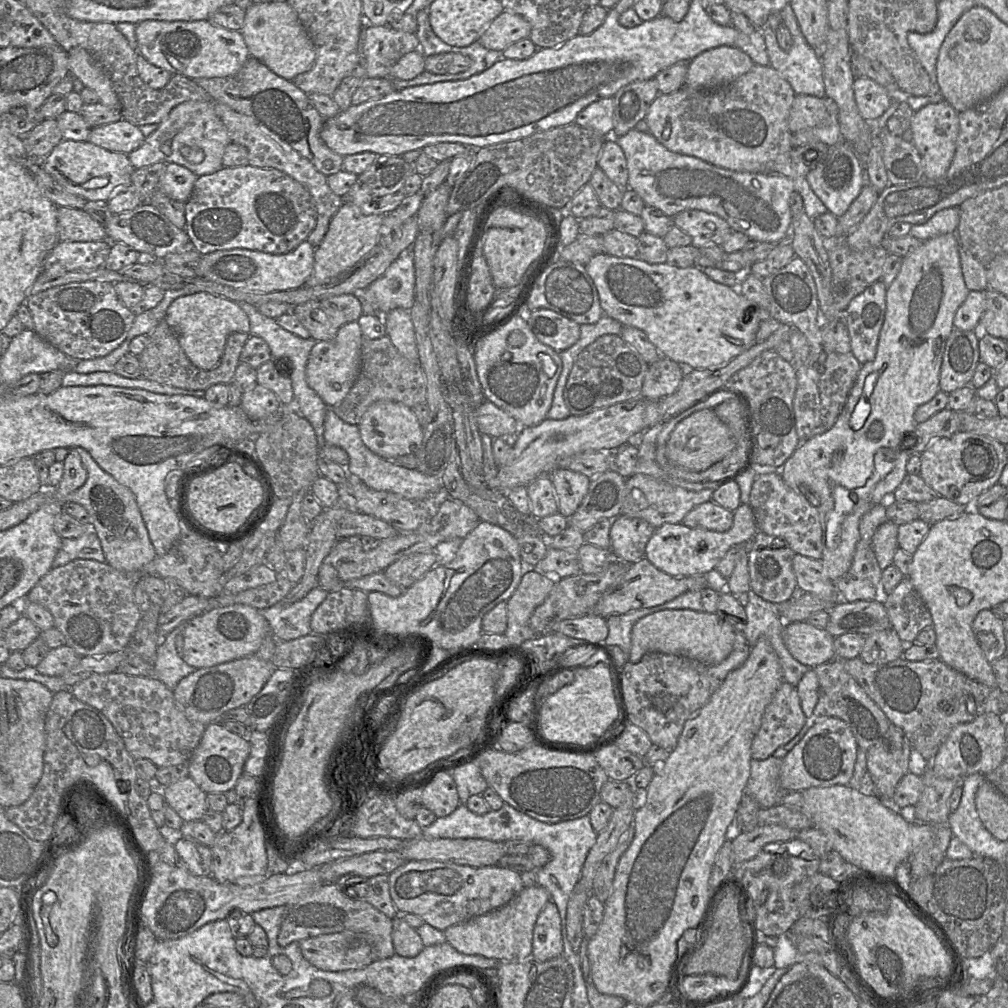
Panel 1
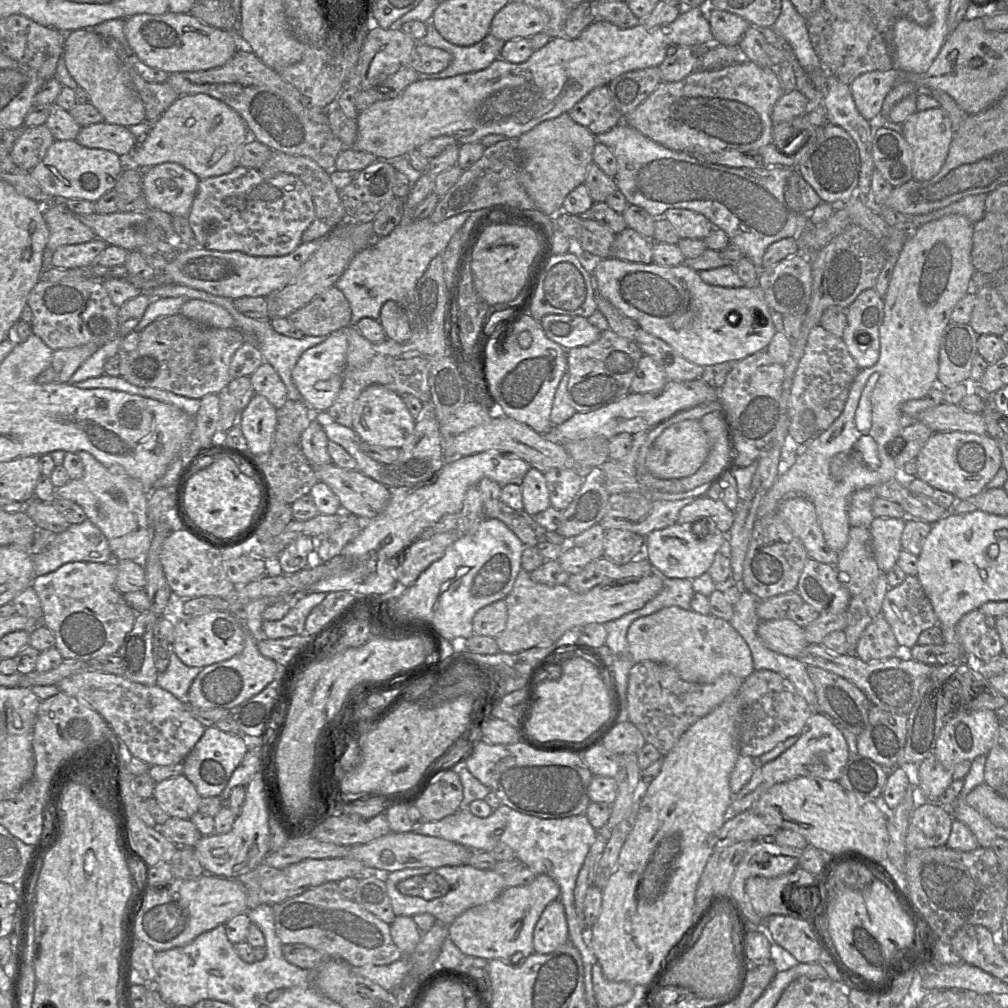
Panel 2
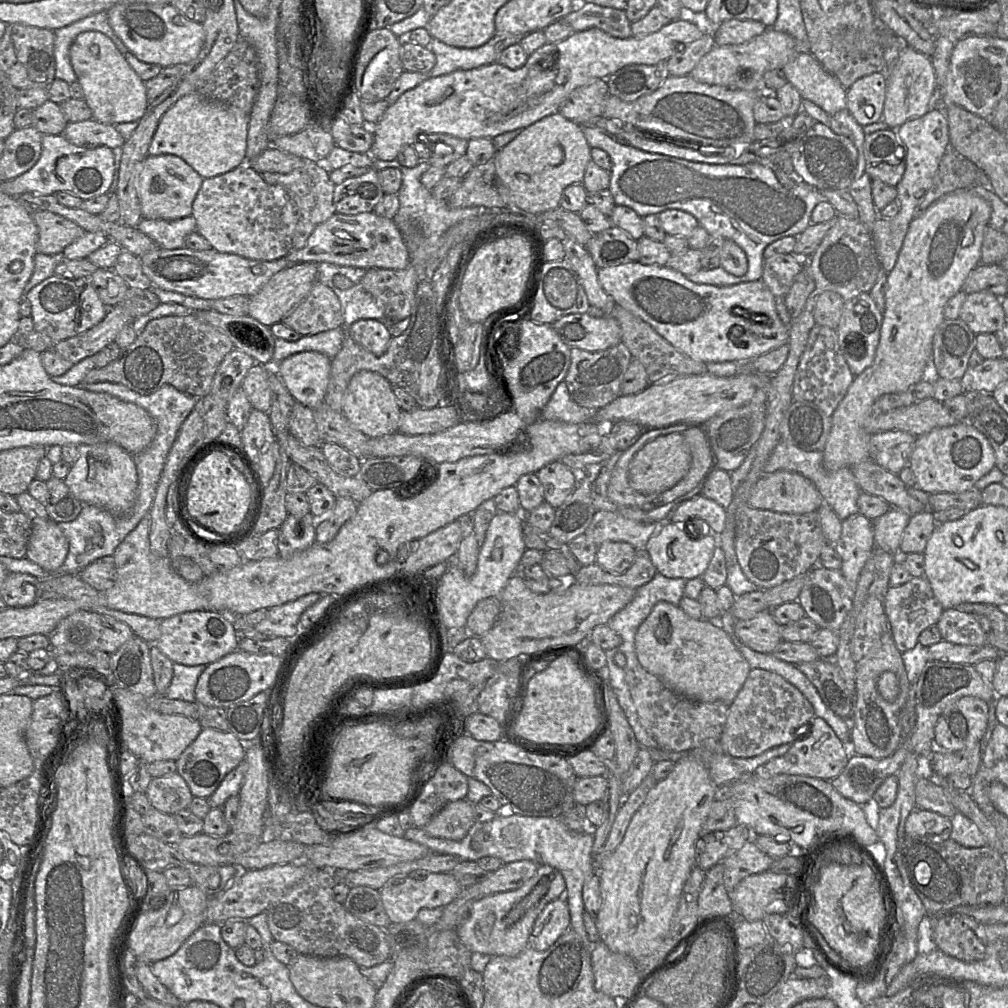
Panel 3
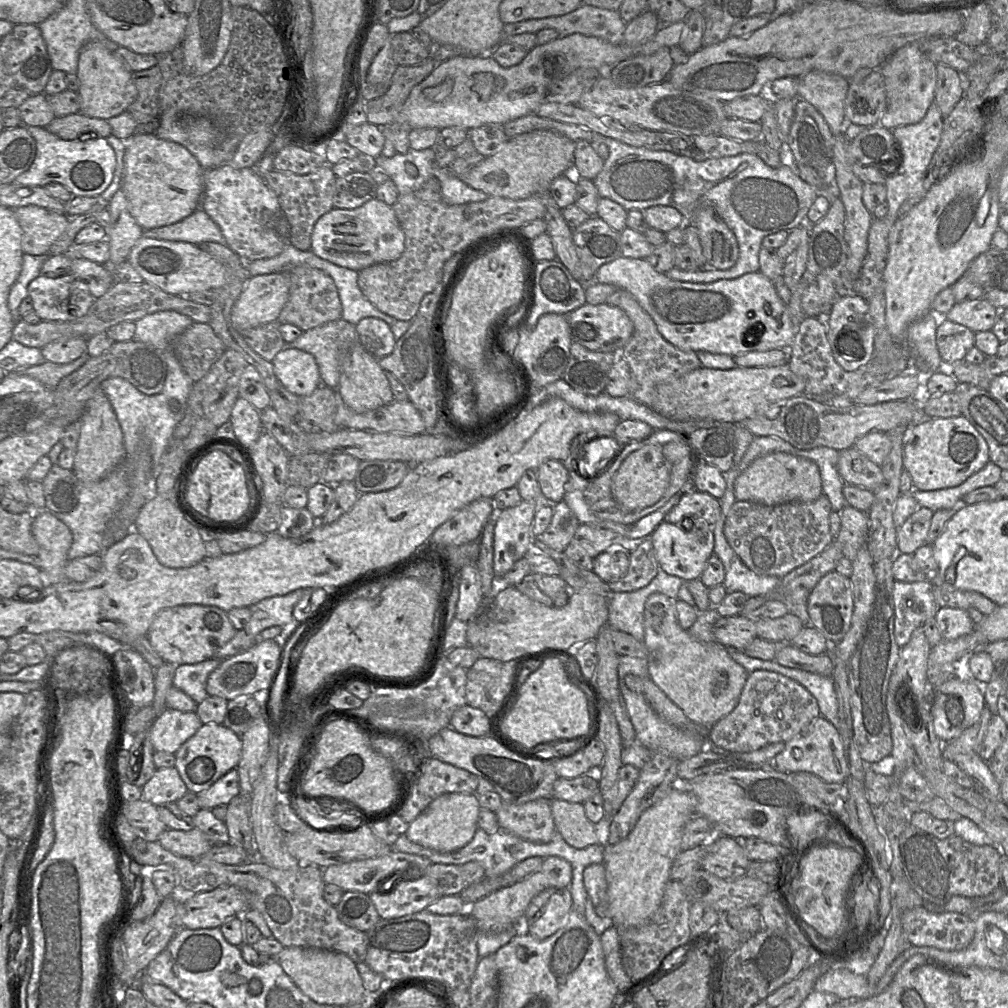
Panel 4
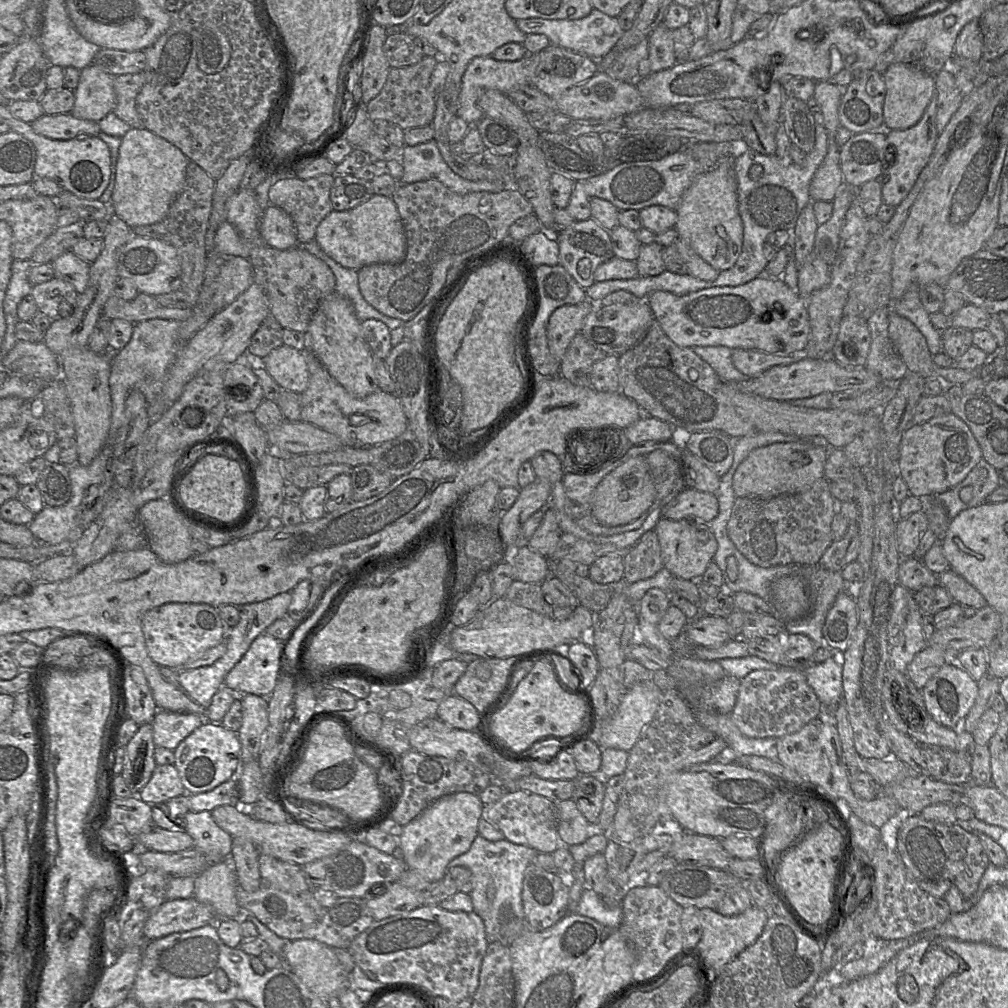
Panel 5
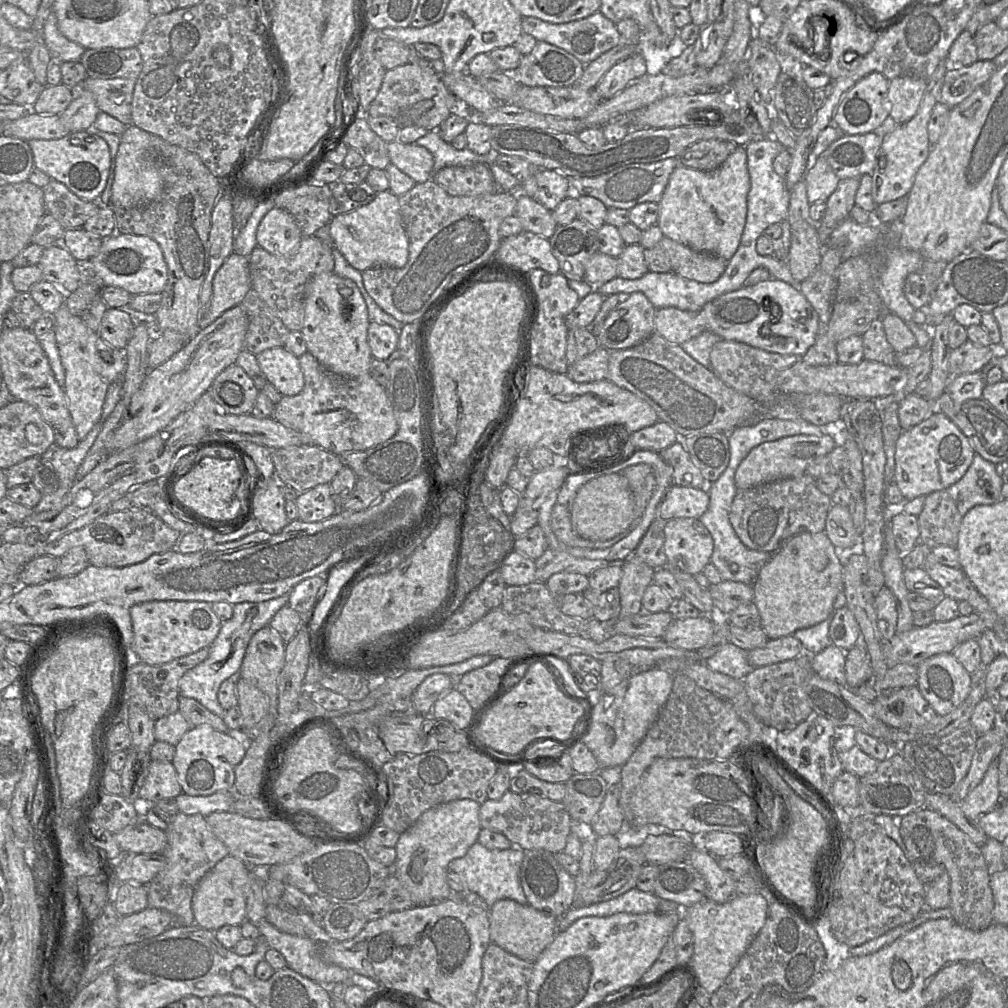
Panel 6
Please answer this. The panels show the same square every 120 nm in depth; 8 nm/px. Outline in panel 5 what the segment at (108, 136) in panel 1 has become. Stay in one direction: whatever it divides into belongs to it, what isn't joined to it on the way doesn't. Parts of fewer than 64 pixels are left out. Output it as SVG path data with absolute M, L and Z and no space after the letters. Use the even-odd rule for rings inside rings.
M71 113L43 115L30 123L39 135L56 140L70 140L80 134L98 136L98 122L74 117Z

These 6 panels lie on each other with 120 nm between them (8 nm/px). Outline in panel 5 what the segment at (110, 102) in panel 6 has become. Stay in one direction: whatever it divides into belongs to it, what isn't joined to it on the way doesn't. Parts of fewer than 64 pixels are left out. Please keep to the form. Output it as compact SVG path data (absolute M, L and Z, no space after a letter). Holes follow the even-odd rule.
M144 71L114 77L116 105L113 113L132 128L144 128L136 108L136 97L146 82Z

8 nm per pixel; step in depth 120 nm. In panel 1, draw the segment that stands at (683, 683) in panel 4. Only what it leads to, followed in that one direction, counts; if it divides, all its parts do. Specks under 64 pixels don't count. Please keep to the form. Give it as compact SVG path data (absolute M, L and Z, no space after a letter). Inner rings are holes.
M691 609L657 611L641 618L633 626L629 662L637 663L647 653L660 652L687 657L708 665L717 665L733 650L735 635L736 628L716 613L697 612Z

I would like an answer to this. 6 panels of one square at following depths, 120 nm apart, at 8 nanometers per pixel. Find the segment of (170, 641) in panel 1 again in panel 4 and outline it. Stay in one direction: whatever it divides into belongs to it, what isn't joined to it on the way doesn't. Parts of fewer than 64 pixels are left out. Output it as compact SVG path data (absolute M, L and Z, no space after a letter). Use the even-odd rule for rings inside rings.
M211 658L196 664L175 667L173 685L190 696L197 704L208 697L206 683L209 675L223 660Z

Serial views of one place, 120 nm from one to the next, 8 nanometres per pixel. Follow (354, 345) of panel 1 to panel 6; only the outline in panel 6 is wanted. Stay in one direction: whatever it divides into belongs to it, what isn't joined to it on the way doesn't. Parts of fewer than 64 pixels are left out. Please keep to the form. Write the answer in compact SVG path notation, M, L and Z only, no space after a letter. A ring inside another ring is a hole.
M284 346L264 350L257 361L268 383L283 396L295 396L303 390L305 379L299 358Z

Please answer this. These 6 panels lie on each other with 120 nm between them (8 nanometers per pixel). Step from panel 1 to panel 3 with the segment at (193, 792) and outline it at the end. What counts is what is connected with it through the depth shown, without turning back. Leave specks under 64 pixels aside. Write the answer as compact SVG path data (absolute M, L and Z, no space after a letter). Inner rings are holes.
M177 772L152 778L145 794L152 807L169 815L188 808L193 798L187 783Z

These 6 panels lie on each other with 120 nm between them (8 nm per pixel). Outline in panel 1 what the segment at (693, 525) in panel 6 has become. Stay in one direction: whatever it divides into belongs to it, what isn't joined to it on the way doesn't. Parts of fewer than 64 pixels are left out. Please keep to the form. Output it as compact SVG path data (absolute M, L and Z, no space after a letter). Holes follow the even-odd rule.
M749 503L740 504L733 511L734 520L726 532L716 532L704 528L690 528L683 523L663 524L655 529L645 549L645 558L657 569L672 576L703 575L716 568L726 552L733 546L749 545L757 533L757 524Z

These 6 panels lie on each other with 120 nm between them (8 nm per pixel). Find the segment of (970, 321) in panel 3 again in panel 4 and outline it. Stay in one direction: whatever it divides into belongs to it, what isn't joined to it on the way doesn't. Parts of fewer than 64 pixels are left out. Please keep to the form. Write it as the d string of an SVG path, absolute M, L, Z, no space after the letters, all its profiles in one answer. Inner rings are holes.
M980 298L956 303L944 317L977 333L990 331L999 315L1000 310L986 299Z

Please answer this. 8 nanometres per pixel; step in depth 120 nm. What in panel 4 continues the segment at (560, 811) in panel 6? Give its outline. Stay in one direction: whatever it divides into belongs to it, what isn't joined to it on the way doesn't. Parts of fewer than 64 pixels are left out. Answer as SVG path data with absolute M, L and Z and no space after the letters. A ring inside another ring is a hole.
M550 799L522 804L502 802L495 814L501 829L524 840L548 843L556 835Z

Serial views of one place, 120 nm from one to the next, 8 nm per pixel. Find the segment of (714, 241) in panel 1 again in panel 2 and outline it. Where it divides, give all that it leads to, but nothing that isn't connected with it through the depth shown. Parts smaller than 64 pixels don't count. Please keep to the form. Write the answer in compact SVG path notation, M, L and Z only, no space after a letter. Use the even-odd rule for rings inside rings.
M669 209L663 217L674 226L680 239L703 240L715 228L704 215L688 209Z

